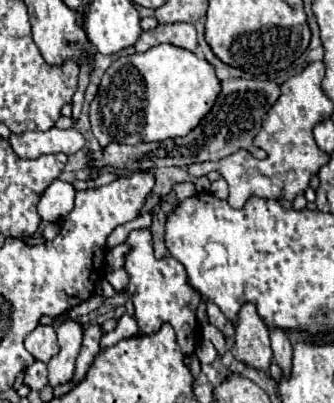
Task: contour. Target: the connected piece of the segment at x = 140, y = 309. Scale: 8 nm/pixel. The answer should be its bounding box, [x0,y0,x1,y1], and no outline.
[124,227,200,355]

